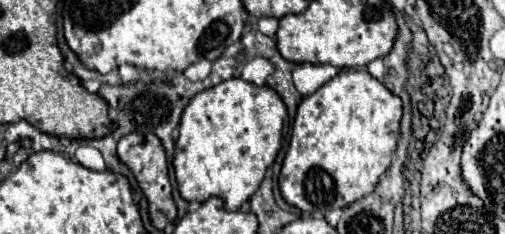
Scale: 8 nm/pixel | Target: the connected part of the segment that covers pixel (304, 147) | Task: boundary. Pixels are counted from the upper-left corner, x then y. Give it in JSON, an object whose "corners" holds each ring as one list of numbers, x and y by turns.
{"corners":[[345,70,337,74,317,92,305,96,297,108,289,150,279,176,283,198,305,212,327,212,331,208,349,206,359,198,371,194,383,172,391,166,391,158,401,138,401,118,401,98,393,94,383,82,373,78,367,70]]}

